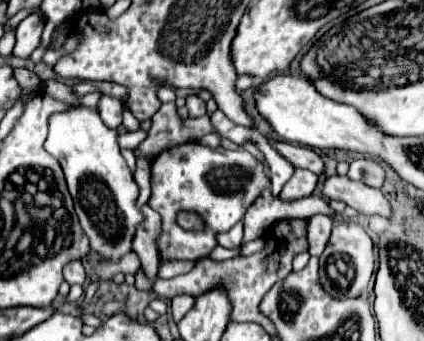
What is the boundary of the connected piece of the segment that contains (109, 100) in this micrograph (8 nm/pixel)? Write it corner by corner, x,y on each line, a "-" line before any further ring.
104,95
104,97
100,99
98,111
100,111
100,117
102,117
102,121
104,121
106,127
110,127
110,129
114,129
114,131
120,127
124,107
122,107
122,103
120,103
118,99

